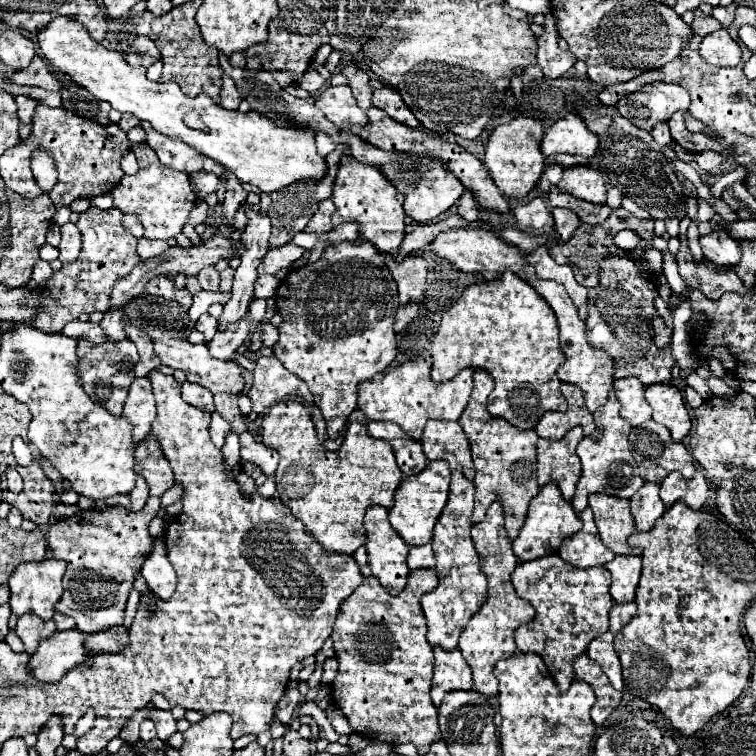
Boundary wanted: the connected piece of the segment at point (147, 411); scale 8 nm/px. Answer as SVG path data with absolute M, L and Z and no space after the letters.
M136 377L130 385L128 399L124 403L124 417L134 425L134 441L142 441L150 433L156 417L156 401L148 377Z

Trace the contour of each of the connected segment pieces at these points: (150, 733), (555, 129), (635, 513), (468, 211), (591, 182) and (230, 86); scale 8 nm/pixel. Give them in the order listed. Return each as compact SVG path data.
M144 719L142 725L140 725L140 739L142 739L144 743L148 743L148 741L152 741L154 737L156 737L156 729L154 729L152 719Z
M568 113L558 119L546 133L540 151L548 157L554 153L592 157L598 149L598 135L588 131L584 121L576 113Z
M644 483L632 497L632 517L636 521L638 531L650 531L656 523L656 519L664 513L664 503L658 495L660 485L658 483Z
M466 189L458 201L458 213L468 219L468 221L476 221L478 219L478 209L476 209L476 199L474 195Z
M570 167L564 169L564 177L558 187L566 189L572 197L590 201L590 203L606 203L606 185L598 171L588 167Z
M224 75L224 79L222 79L222 89L220 89L220 105L224 107L224 109L238 109L238 105L240 105L240 95L238 95L238 91L236 91L236 85L234 85L234 81L228 77L228 75Z

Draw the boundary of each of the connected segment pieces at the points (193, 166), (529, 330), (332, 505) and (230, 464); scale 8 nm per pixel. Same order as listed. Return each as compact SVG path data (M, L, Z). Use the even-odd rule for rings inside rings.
M142 125L142 127L146 131L146 143L156 151L158 159L164 165L168 165L180 173L186 173L186 175L202 171L202 161L204 161L202 153L198 153L194 149L186 149L186 145L182 145L182 141L164 137L150 125Z
M506 271L498 279L478 281L466 287L460 299L442 313L438 331L432 339L432 379L448 381L460 369L486 369L496 383L496 399L488 401L488 411L492 415L504 417L520 429L534 429L542 413L546 411L566 411L566 399L560 393L560 379L556 377L558 365L562 365L562 349L558 341L558 325L554 311L538 293L522 281L518 275Z
M284 401L268 409L268 413L262 417L262 441L264 445L270 445L280 453L280 465L276 469L276 491L278 497L282 499L284 505L290 507L292 515L300 519L306 529L322 543L324 549L328 551L338 551L338 553L348 553L352 555L360 545L366 541L366 533L362 527L362 517L364 509L368 505L382 505L382 507L392 507L394 491L404 479L402 471L396 465L394 451L386 439L376 439L368 435L368 429L352 421L348 425L344 443L338 451L328 451L316 437L316 429L310 417L310 409L302 401Z
M228 433L226 435L226 443L222 447L222 455L224 455L224 461L226 461L226 469L232 477L238 475L240 471L240 453L238 453L238 435L236 433Z

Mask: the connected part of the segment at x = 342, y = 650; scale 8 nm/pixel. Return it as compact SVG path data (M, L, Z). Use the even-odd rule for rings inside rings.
M434 569L410 571L408 583L400 595L390 595L376 577L366 577L364 583L340 605L332 641L338 659L338 673L332 681L332 699L346 715L354 733L382 743L414 743L418 749L428 749L434 741L442 739L438 727L438 709L430 697L434 653L426 641L426 619L420 607L420 597L438 585Z

